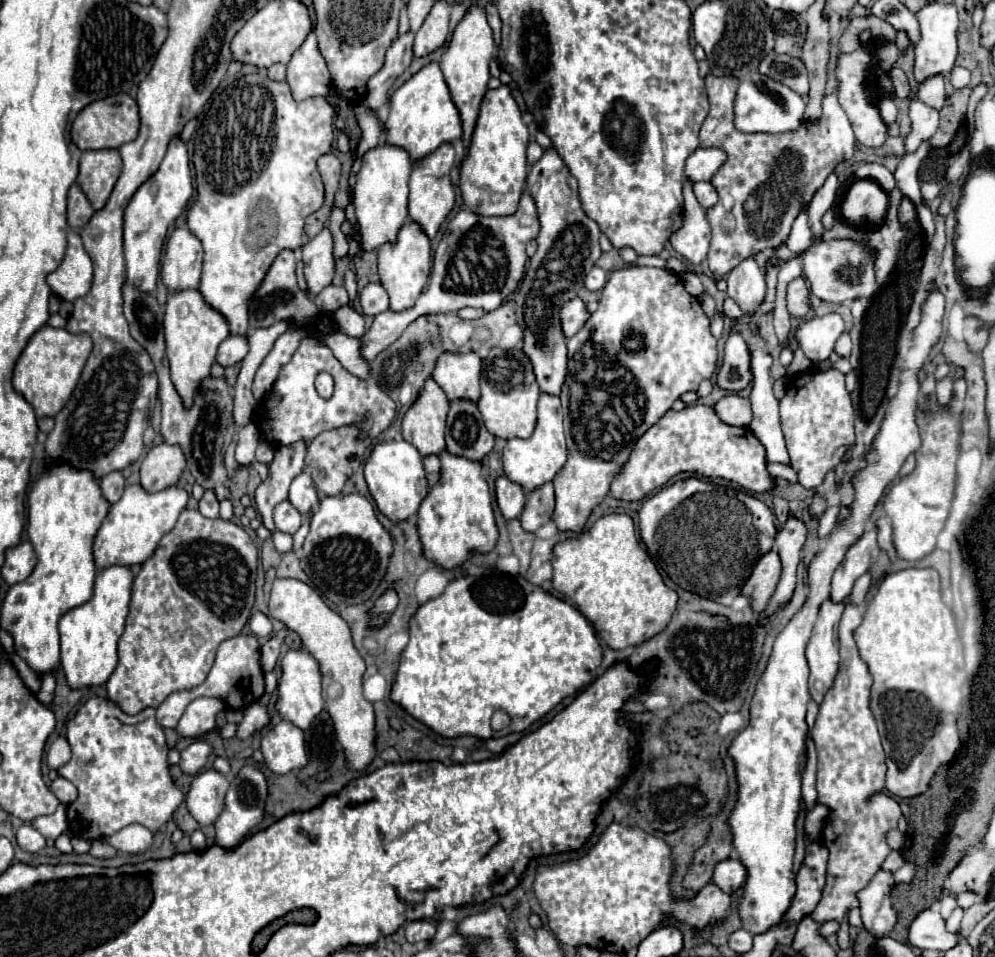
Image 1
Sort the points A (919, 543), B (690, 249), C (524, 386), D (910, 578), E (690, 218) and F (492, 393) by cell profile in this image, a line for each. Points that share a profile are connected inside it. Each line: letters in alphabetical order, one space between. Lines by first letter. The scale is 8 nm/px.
A
B E
C F
D

